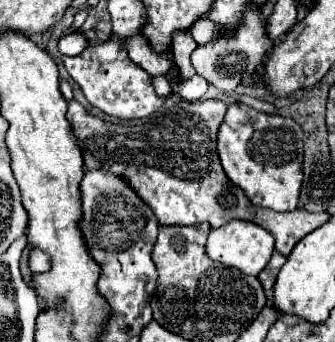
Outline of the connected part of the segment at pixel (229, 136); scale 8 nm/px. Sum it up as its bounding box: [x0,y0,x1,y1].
[217,103,303,211]

